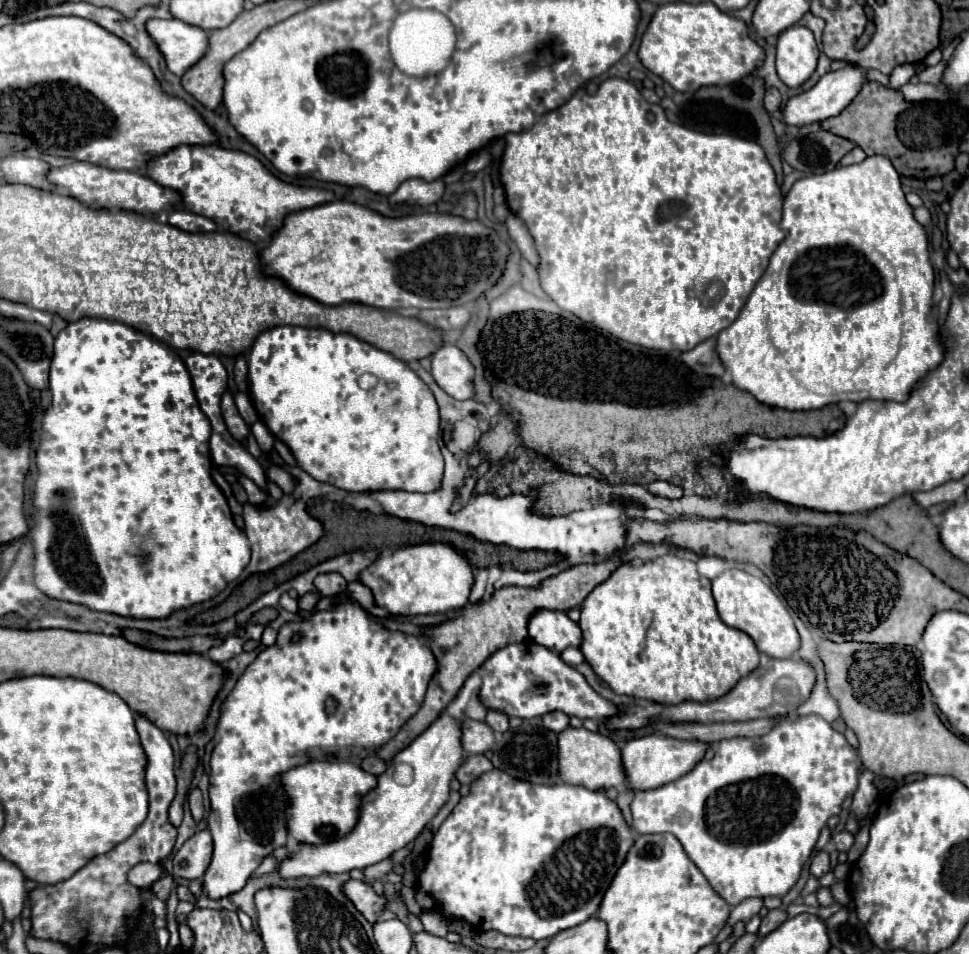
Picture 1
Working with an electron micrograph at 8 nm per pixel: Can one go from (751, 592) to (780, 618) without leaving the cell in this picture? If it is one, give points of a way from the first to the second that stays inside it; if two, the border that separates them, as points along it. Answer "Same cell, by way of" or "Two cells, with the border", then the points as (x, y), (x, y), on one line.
Same cell, by way of (781, 611)

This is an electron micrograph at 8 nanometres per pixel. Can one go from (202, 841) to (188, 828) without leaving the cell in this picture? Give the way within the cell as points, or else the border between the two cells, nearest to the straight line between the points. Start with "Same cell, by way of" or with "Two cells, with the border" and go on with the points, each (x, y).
Two cells, with the border (172, 855), (175, 855), (182, 848), (182, 845), (192, 835), (197, 833), (197, 830)

